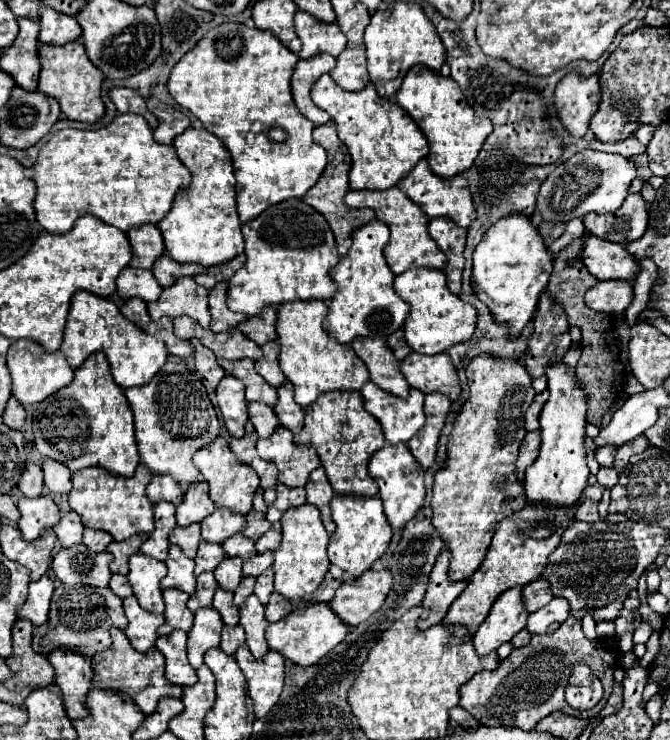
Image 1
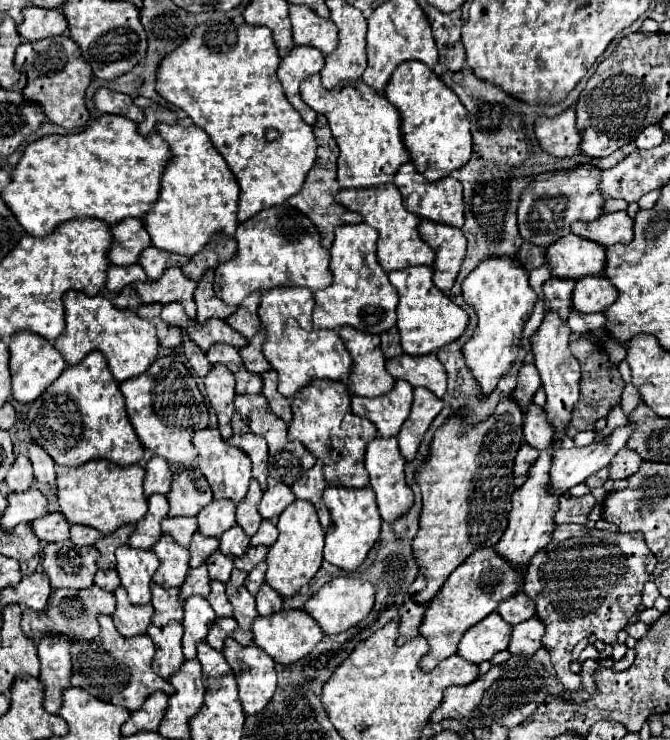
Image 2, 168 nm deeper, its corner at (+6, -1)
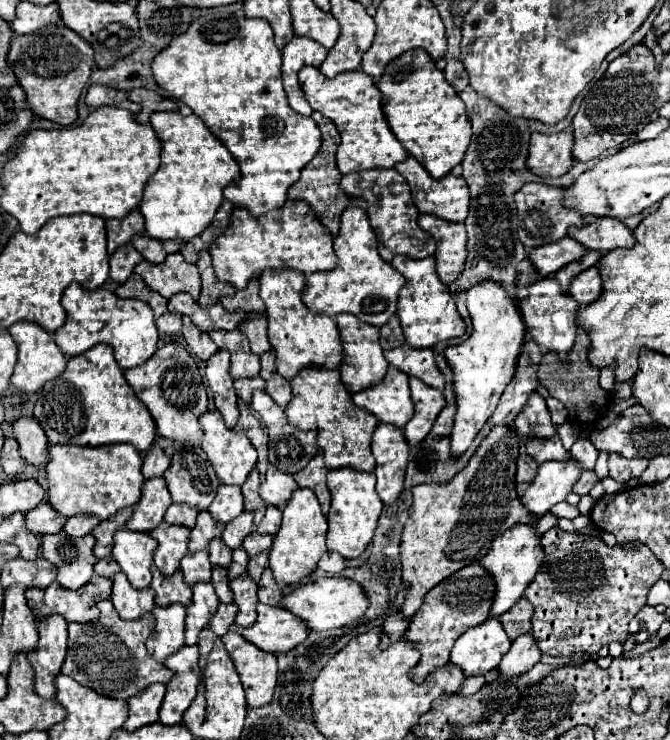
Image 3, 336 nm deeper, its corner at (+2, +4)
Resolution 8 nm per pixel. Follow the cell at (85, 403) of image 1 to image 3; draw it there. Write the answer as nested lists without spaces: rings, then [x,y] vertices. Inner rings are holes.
[[[103,343],[71,357],[67,369],[45,383],[35,403],[35,419],[53,445],[73,443],[99,447],[109,443],[129,443],[143,453],[153,445],[157,433],[149,409],[145,409],[131,385],[125,381],[123,369],[113,357],[113,347]]]

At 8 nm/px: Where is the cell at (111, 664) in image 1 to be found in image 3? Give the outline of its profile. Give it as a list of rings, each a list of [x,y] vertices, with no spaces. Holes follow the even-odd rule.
[[[109,599],[97,603],[97,609],[101,611],[97,621],[69,623],[69,647],[61,673],[105,697],[123,701],[151,683],[167,683],[173,677],[173,671],[169,671],[163,663],[157,663],[145,649],[145,641],[153,631],[151,613],[135,621],[125,621],[119,617]]]

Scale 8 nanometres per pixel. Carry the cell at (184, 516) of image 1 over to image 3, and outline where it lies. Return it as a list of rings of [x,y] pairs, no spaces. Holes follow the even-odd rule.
[[[177,443],[171,467],[165,471],[167,489],[175,503],[187,503],[197,511],[203,511],[217,493],[219,479],[199,445]]]

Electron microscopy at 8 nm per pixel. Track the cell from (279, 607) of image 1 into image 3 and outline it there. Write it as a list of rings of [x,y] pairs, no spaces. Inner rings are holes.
[[[267,567],[263,571],[263,577],[259,579],[259,601],[265,603],[265,605],[279,605],[281,597],[283,597],[283,591],[277,585],[271,569]]]

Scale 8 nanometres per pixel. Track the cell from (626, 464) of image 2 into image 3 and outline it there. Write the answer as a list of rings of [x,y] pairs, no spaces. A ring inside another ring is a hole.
[[[609,455],[609,477],[619,483],[627,483],[629,479],[641,477],[647,465],[649,459],[621,459],[619,455]]]

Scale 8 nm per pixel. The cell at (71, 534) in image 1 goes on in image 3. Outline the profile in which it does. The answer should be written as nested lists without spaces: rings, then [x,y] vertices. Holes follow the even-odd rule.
[[[39,503],[35,509],[25,513],[25,525],[33,535],[41,537],[45,533],[59,533],[65,525],[65,517],[57,515],[49,503]]]

